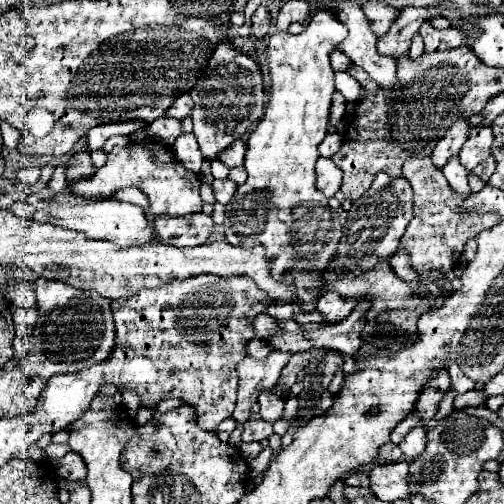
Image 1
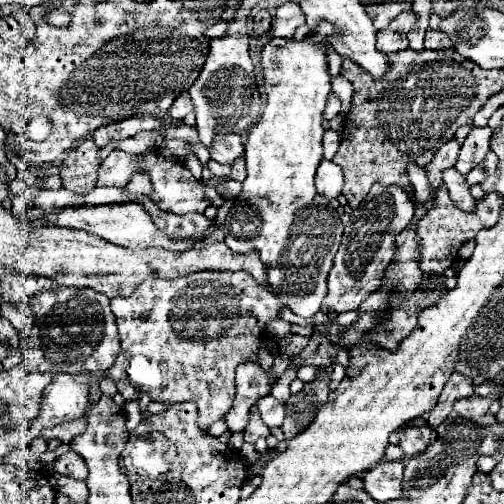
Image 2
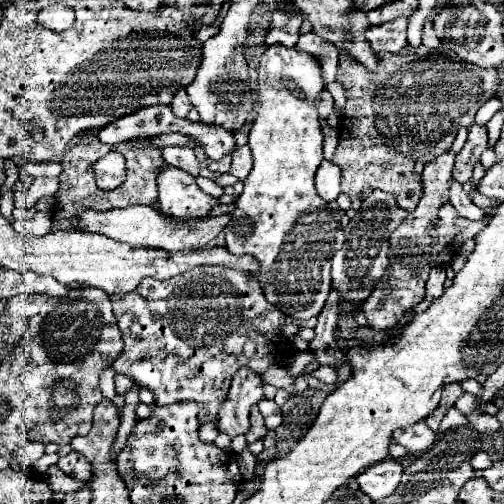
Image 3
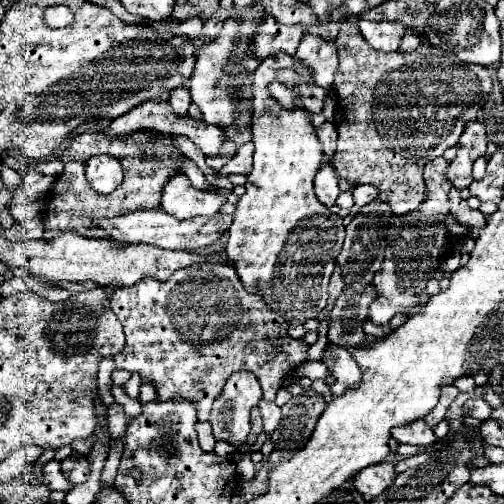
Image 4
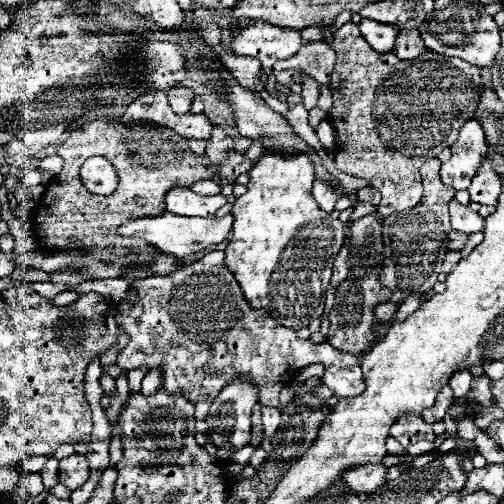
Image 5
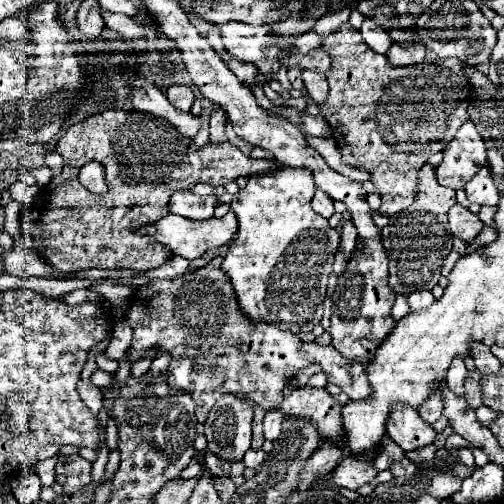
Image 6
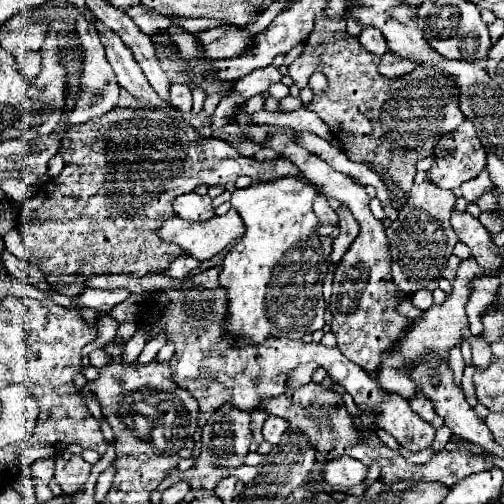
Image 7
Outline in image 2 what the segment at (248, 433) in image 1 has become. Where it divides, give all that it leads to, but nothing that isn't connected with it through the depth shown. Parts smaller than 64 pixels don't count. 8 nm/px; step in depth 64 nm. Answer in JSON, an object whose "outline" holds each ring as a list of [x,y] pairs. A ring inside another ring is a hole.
{"outline":[[[252,410],[252,414],[250,414],[250,424],[248,424],[246,430],[244,430],[244,442],[254,444],[258,438],[266,438],[268,434],[270,434],[270,428],[260,420],[258,410]]]}

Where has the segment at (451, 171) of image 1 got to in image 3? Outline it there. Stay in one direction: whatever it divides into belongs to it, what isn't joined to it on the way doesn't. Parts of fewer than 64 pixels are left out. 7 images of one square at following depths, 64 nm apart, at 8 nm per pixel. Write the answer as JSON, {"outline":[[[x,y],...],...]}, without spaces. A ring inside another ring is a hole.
{"outline":[[[452,180],[452,186],[450,186],[450,204],[456,208],[456,212],[468,220],[484,220],[484,212],[474,206],[468,198],[468,194],[464,194],[462,190],[462,184],[458,184],[456,180]]]}

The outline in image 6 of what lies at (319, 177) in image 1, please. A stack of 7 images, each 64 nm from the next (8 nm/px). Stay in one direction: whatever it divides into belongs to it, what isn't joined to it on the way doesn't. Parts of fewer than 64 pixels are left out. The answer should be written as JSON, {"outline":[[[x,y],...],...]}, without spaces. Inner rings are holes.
{"outline":[[[316,190],[314,200],[312,200],[312,208],[314,208],[316,214],[320,214],[326,220],[330,220],[330,216],[334,214],[334,202],[332,202],[332,198],[326,192],[322,192],[322,190]]]}

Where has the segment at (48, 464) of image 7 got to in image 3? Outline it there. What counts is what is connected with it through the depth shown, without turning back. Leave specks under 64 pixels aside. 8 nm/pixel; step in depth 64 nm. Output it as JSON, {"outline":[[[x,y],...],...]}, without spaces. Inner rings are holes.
{"outline":[[[52,464],[52,466],[46,470],[44,478],[46,478],[48,486],[50,486],[54,492],[64,492],[64,494],[68,494],[68,492],[80,490],[80,486],[82,486],[82,482],[72,480],[72,478],[66,476],[64,472],[60,472],[58,464]]]}

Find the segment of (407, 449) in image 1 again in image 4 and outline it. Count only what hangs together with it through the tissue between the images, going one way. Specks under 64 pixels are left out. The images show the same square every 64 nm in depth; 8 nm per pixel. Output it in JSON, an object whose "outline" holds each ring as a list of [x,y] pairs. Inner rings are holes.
{"outline":[[[416,420],[416,424],[404,424],[400,428],[392,428],[392,436],[400,444],[414,444],[420,448],[428,448],[436,442],[432,428],[424,420]]]}

